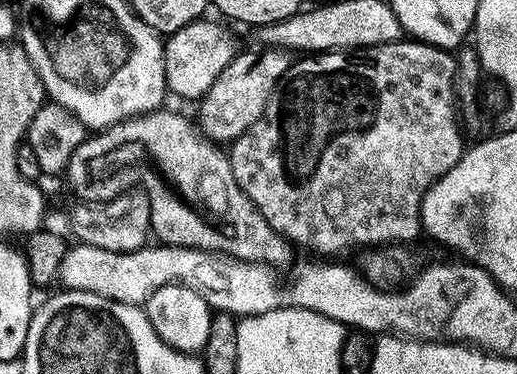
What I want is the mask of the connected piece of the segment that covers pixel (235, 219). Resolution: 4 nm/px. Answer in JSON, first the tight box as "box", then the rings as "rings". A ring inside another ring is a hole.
{"box":[65,110,292,269],"rings":[[[167,110],[137,115],[90,134],[70,157],[65,172],[65,180],[77,195],[75,197],[86,202],[102,202],[118,195],[116,173],[117,161],[120,161],[123,166],[135,169],[141,177],[139,183],[142,190],[146,191],[150,205],[150,232],[160,244],[201,248],[202,251],[229,255],[232,259],[243,259],[246,263],[266,263],[272,269],[286,268],[292,262],[292,244],[272,229],[269,221],[261,217],[253,201],[249,201],[249,197],[239,188],[233,177],[228,152],[208,139],[192,120],[190,122],[185,116]]]}

